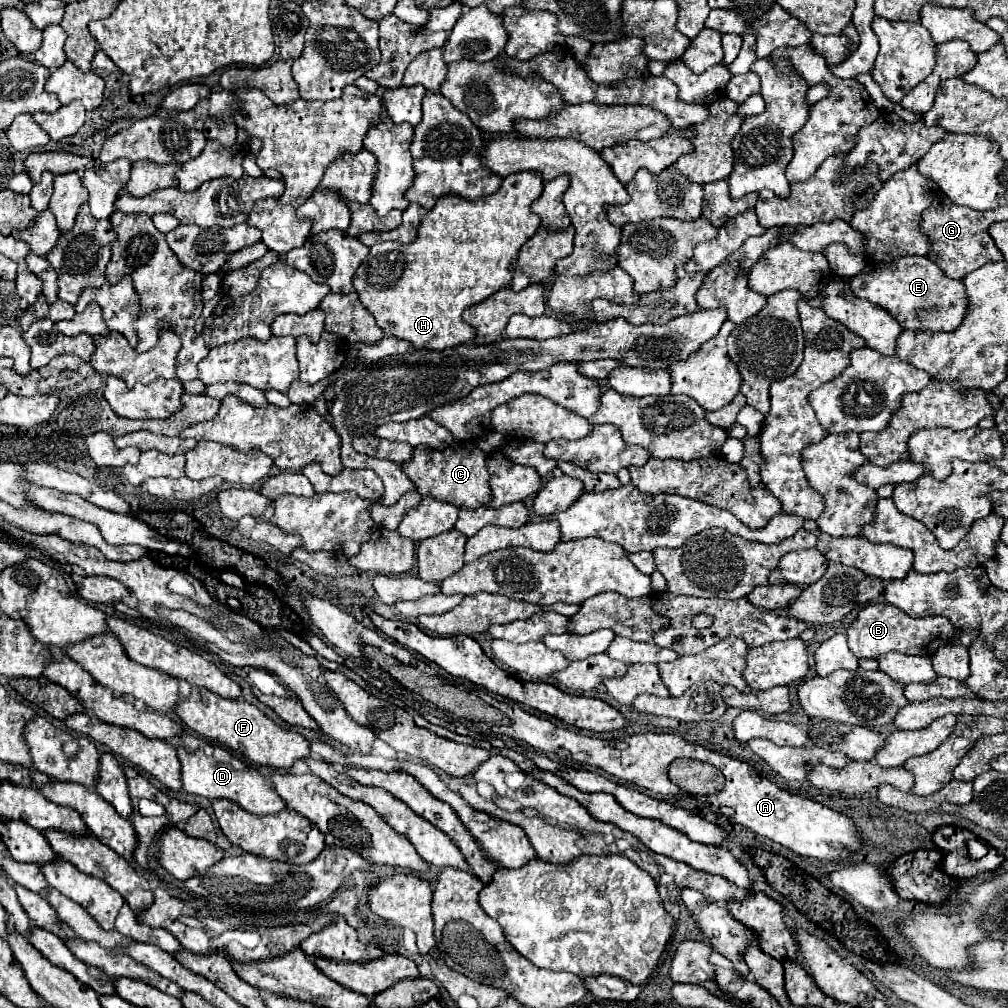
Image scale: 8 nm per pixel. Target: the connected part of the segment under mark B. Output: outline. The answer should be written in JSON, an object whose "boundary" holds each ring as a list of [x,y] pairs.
{"boundary":[[[865,605],[859,611],[857,621],[847,629],[847,641],[849,649],[857,659],[877,659],[883,653],[897,651],[903,655],[927,655],[931,657],[937,649],[943,645],[949,645],[953,639],[955,627],[949,619],[933,615],[933,617],[921,617],[913,619],[899,611],[893,605]]]}

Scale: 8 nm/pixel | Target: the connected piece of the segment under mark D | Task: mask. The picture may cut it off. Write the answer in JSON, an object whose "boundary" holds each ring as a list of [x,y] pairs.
{"boundary":[[[181,733],[177,739],[177,757],[181,761],[181,785],[187,793],[195,793],[207,799],[231,799],[239,803],[245,811],[251,811],[253,815],[269,815],[279,813],[285,809],[283,799],[271,789],[271,785],[263,779],[263,775],[243,759],[231,755],[223,747],[215,747],[213,755],[207,757],[203,753],[206,742],[201,737],[195,737],[191,733]]]}

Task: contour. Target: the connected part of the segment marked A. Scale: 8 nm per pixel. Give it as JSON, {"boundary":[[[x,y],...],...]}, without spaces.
{"boundary":[[[663,733],[665,735],[665,765],[669,767],[671,761],[677,757],[687,757],[687,759],[697,759],[703,763],[709,763],[717,767],[717,771],[723,775],[723,785],[719,787],[717,793],[699,797],[701,801],[707,801],[713,811],[719,811],[723,805],[731,807],[735,823],[741,823],[743,827],[755,831],[757,835],[763,835],[799,855],[805,857],[815,857],[829,862],[841,862],[852,853],[861,849],[861,839],[859,833],[849,817],[843,813],[831,811],[823,807],[821,803],[815,803],[811,799],[793,795],[789,791],[779,789],[775,783],[771,783],[767,777],[761,777],[753,767],[749,767],[743,761],[731,759],[727,755],[721,755],[717,751],[709,751],[697,743],[689,743],[679,735],[673,733]]]}

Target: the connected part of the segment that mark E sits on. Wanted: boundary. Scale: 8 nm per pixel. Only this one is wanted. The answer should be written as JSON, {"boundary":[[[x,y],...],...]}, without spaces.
{"boundary":[[[899,257],[889,263],[867,261],[865,269],[849,279],[855,297],[863,297],[891,313],[905,329],[953,331],[961,325],[969,297],[959,279],[947,277],[929,257]]]}

